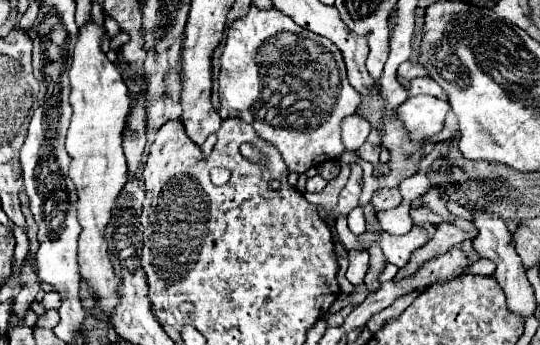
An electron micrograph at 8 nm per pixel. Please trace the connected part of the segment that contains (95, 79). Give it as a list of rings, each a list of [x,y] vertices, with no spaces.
[[[91,17],[79,27],[73,65],[69,67],[71,95],[69,103],[73,107],[71,127],[67,133],[67,153],[71,155],[69,177],[77,187],[77,219],[83,227],[79,235],[79,271],[81,279],[87,281],[93,295],[99,299],[99,309],[109,315],[117,305],[119,279],[113,275],[111,261],[105,253],[105,225],[109,223],[111,209],[115,207],[115,197],[125,185],[127,163],[121,149],[121,133],[129,113],[131,97],[129,89],[119,73],[117,65],[107,59],[101,49],[105,39],[105,27],[95,23]]]

